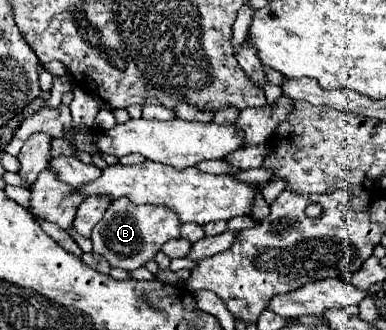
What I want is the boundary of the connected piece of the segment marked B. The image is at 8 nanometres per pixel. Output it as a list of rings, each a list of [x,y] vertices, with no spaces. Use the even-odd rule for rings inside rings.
[[[126,199],[112,201],[104,217],[92,229],[94,253],[104,255],[110,267],[132,271],[154,259],[154,253],[158,253],[166,241],[178,239],[180,225],[178,215],[172,209],[164,209],[164,205],[130,205]]]

